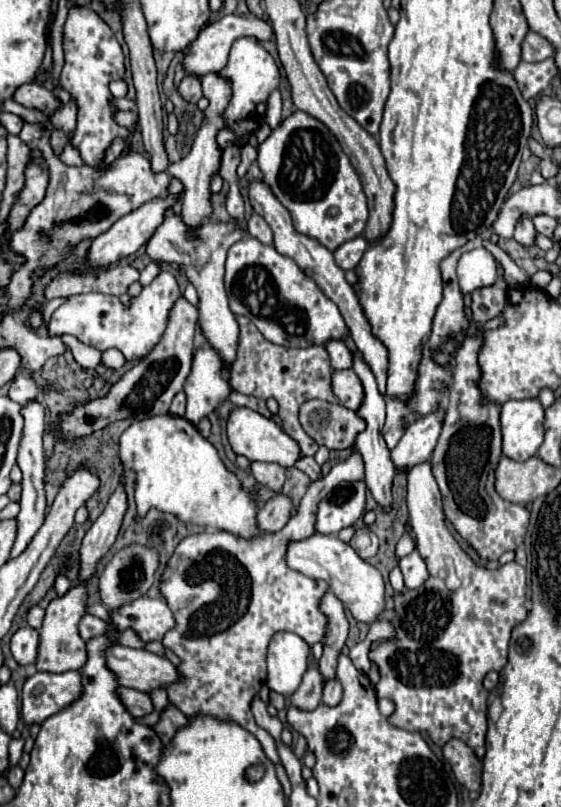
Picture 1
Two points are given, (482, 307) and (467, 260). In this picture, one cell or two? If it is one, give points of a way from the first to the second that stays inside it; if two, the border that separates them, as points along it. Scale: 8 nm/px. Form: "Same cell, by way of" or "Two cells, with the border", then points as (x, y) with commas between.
Two cells, with the border (470, 294), (473, 291), (475, 291), (475, 289), (480, 289), (481, 287), (488, 287), (489, 285), (495, 283), (498, 264)

